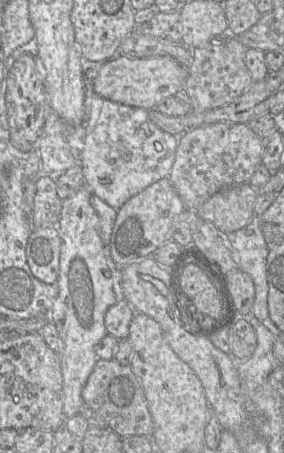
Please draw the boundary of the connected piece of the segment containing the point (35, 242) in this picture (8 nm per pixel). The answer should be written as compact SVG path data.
M56 227L35 228L26 244L26 260L32 274L41 282L53 284L58 279L61 240Z

